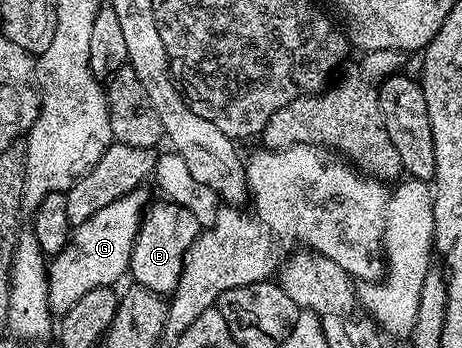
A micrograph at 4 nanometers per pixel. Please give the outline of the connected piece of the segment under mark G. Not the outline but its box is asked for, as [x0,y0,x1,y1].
[48,187,150,314]

